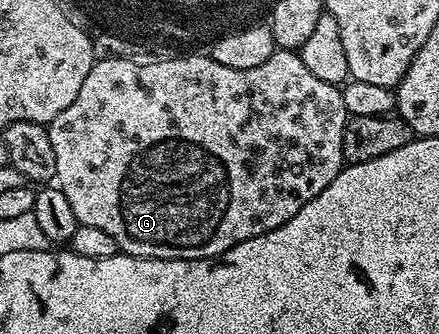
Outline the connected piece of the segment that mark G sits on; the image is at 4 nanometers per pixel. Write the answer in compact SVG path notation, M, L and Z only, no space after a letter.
M278 49L268 59L264 59L264 63L258 63L256 67L248 67L247 69L224 67L224 63L216 63L216 59L212 59L208 55L202 55L202 57L166 57L163 61L146 61L143 65L138 61L129 61L128 58L122 57L126 55L116 56L120 57L106 57L103 61L102 58L95 60L92 71L88 71L88 79L84 79L76 99L72 99L72 104L64 107L64 111L60 111L60 115L56 115L56 119L50 121L48 128L50 130L50 138L52 139L52 152L56 154L56 185L62 189L65 198L68 199L69 206L72 207L78 224L96 227L107 235L112 235L112 239L116 239L118 248L123 254L132 257L155 257L165 261L205 261L207 259L217 259L232 247L236 247L236 243L244 243L244 239L252 239L256 235L264 235L268 231L288 223L288 219L292 219L292 215L296 215L296 211L300 211L300 207L304 207L304 203L316 199L316 195L320 195L320 191L324 191L324 187L328 187L328 183L332 183L332 179L336 179L336 175L344 167L342 136L344 135L343 128L348 120L348 112L346 113L346 101L342 98L341 92L343 90L332 83L324 83L324 79L319 79L318 76L312 75L312 71L308 71L308 67L304 67L302 58L297 52L289 49Z

